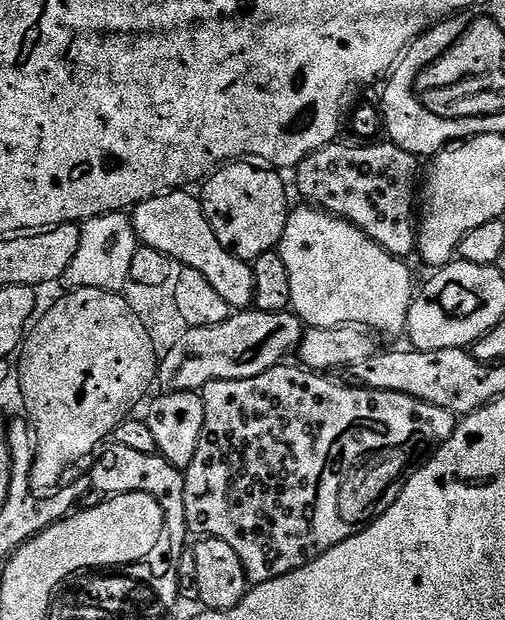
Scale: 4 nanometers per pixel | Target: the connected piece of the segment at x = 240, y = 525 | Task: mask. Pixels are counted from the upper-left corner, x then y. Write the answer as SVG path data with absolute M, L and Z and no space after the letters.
M282 362L275 365L271 370L267 370L263 374L259 374L255 378L247 378L246 380L212 380L207 382L207 386L200 389L203 398L203 434L199 434L199 450L195 450L195 459L191 462L191 466L184 469L185 489L183 490L183 501L186 506L186 526L188 531L197 538L212 538L214 540L222 540L227 542L227 546L231 546L231 550L235 550L235 554L239 554L239 562L243 562L243 570L245 576L249 579L250 585L262 584L263 582L271 582L275 578L279 578L283 574L291 574L295 570L299 570L303 566L307 566L315 558L319 558L323 554L327 554L327 550L331 550L335 546L339 546L339 542L343 542L347 538L351 538L355 534L359 534L363 529L368 528L374 520L377 520L392 506L399 498L399 494L403 490L403 486L407 486L407 482L415 475L425 463L433 457L437 449L442 448L451 438L451 434L457 429L459 420L454 413L443 410L439 406L431 406L427 402L423 402L419 398L411 398L407 394L399 394L398 392L376 392L370 388L350 388L344 382L329 380L328 375L318 374L304 366L296 366L297 368L288 368L288 363Z

